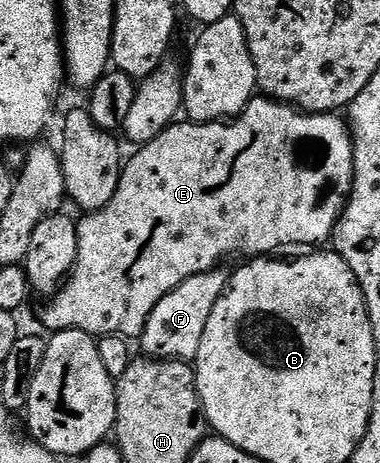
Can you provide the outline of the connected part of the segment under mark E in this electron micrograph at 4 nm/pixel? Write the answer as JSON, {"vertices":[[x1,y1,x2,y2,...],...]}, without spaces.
{"vertices":[[255,96,245,110,233,120,217,122,191,122,178,120,166,127,158,136,146,145,139,145,136,152,129,156,123,165,112,200,102,210,95,210,85,215,86,219,78,222,78,251,76,264,69,276,58,288,58,293,49,299,42,310,42,322,47,331,79,330,95,336,117,336,127,340,141,339,142,329,146,327,148,316,184,280,200,276,215,269,225,258,233,254,242,254,245,250,254,252,282,252,289,242,326,242,331,241,334,228,341,218,346,202,350,198,350,189,354,183,354,142,350,138,347,123,342,122,337,113,308,114,285,102,276,102,273,98]]}

